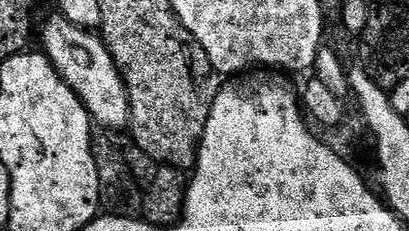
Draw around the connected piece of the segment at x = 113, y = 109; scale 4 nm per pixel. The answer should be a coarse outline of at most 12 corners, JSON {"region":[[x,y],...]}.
{"region":[[61,16],[42,46],[91,119],[115,132],[130,98],[97,33]]}

